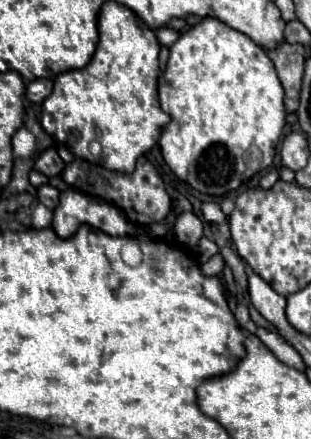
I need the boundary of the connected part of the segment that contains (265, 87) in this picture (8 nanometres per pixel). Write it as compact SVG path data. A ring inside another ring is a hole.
M206 17L194 29L182 33L170 47L168 65L158 79L158 99L162 111L170 115L170 123L160 139L162 157L176 177L196 191L226 195L272 165L274 147L278 145L286 117L284 91L268 55L244 33L212 17Z

